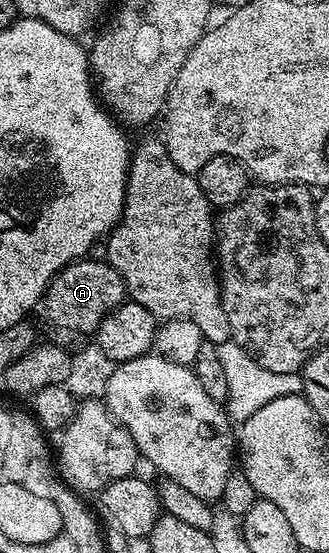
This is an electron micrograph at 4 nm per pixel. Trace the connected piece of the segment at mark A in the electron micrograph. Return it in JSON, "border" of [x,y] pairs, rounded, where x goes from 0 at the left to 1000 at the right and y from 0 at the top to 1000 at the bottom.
{"border":[[[255,467],[222,477],[207,477],[155,505],[155,515],[131,533],[125,557],[143,562],[143,571],[179,593],[204,600],[264,600],[286,604],[313,577],[368,548],[386,535],[386,521],[374,515],[368,495],[322,468],[277,470]]]}

